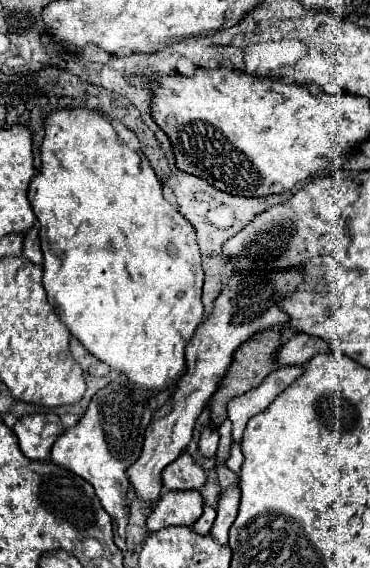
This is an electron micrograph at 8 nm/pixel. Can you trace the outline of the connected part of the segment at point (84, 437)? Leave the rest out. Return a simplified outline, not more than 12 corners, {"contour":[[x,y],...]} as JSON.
{"contour":[[120,378],[98,390],[50,460],[90,482],[126,552],[130,480],[154,414]]}

